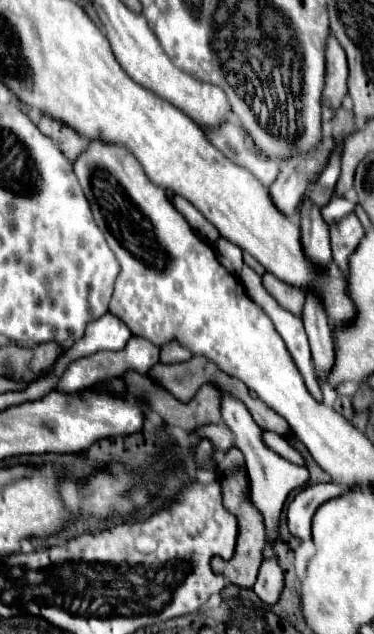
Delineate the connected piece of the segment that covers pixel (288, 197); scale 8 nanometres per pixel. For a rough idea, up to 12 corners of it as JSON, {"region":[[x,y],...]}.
{"region":[[334,139],[280,163],[270,185],[274,205],[294,217],[300,199],[324,169]]}

